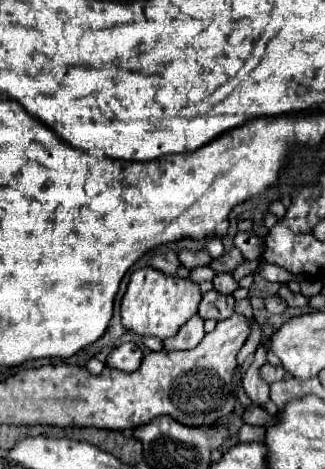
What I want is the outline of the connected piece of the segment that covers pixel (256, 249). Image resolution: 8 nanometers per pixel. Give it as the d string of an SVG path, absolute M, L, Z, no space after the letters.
M238 233L234 237L234 245L242 251L246 261L256 261L262 257L262 243L258 237L248 235L248 233Z

